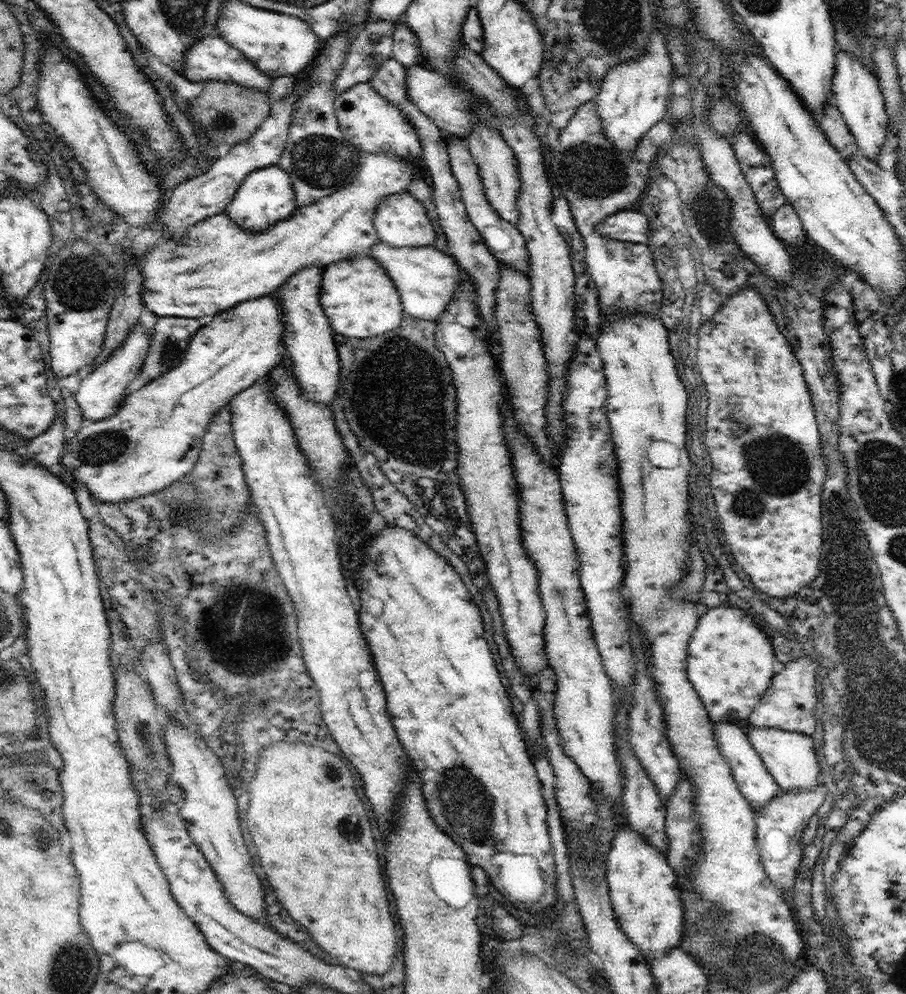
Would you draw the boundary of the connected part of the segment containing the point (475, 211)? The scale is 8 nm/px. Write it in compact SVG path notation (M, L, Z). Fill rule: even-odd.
M449 134L447 138L449 138L447 140L447 153L449 154L451 171L454 178L458 181L461 199L464 201L469 219L473 222L480 236L484 239L492 256L497 258L498 264L506 263L529 276L531 270L529 270L529 254L526 241L518 230L517 225L502 219L496 212L496 209L490 206L487 196L485 195L482 184L483 180L480 178L477 164L469 151L468 141L453 134Z

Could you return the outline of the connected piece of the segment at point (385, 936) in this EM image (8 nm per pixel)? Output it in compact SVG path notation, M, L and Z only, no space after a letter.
M276 742L265 746L262 749L260 758L257 762L257 769L249 788L249 800L247 814L247 827L252 835L255 848L260 854L260 864L266 872L266 878L270 880L272 890L278 894L278 900L282 902L282 906L290 912L290 916L304 928L308 928L310 936L316 940L316 944L320 948L324 948L324 952L328 952L330 956L334 956L338 960L338 964L355 974L368 973L371 976L383 975L390 970L392 961L395 959L396 950L396 923L390 913L390 902L388 901L388 892L384 884L383 868L376 853L376 840L372 835L372 823L370 813L364 810L365 806L362 800L356 794L354 788L354 776L348 765L340 759L337 754L328 752L322 747L310 743L291 743Z

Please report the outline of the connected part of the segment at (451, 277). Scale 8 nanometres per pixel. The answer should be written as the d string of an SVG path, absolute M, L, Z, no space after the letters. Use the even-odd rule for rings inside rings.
M378 241L369 255L379 262L380 266L384 266L384 270L390 274L390 280L396 284L396 290L400 292L404 310L414 318L438 322L461 287L459 282L462 271L456 264L455 258L446 251L436 249L433 244L398 248Z

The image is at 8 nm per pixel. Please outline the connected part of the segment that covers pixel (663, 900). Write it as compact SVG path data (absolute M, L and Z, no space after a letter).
M626 826L611 840L606 868L607 887L618 924L642 956L648 960L680 947L685 910L677 874L664 855Z

